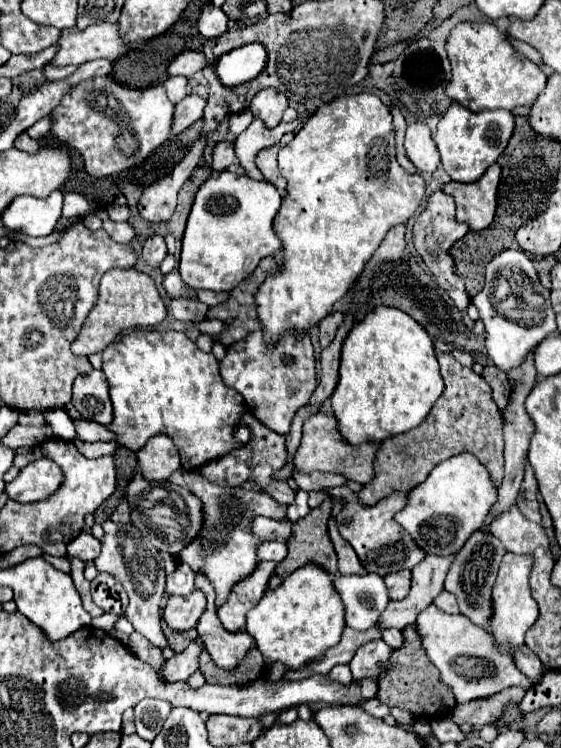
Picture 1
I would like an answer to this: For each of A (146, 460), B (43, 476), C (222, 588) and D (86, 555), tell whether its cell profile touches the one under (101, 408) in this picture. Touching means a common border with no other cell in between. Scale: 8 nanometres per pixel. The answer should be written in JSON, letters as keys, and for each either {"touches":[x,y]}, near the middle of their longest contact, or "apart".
{"A":"apart","B":"apart","C":"apart","D":"apart"}

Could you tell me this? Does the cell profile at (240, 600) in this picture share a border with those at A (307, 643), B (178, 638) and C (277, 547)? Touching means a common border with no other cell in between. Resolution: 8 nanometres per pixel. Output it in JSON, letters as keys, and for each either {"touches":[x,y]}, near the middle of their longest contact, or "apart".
{"A":{"touches":[252,608]},"B":"apart","C":{"touches":[269,560]}}

